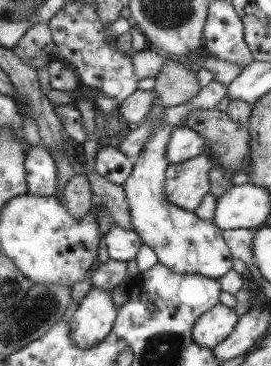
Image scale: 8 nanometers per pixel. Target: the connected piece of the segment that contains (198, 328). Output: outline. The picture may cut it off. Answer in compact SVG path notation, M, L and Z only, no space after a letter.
M218 303L196 319L191 332L192 340L200 344L200 347L205 347L205 350L213 350L218 343L224 342L231 335L239 322L239 314L239 308L229 309Z

